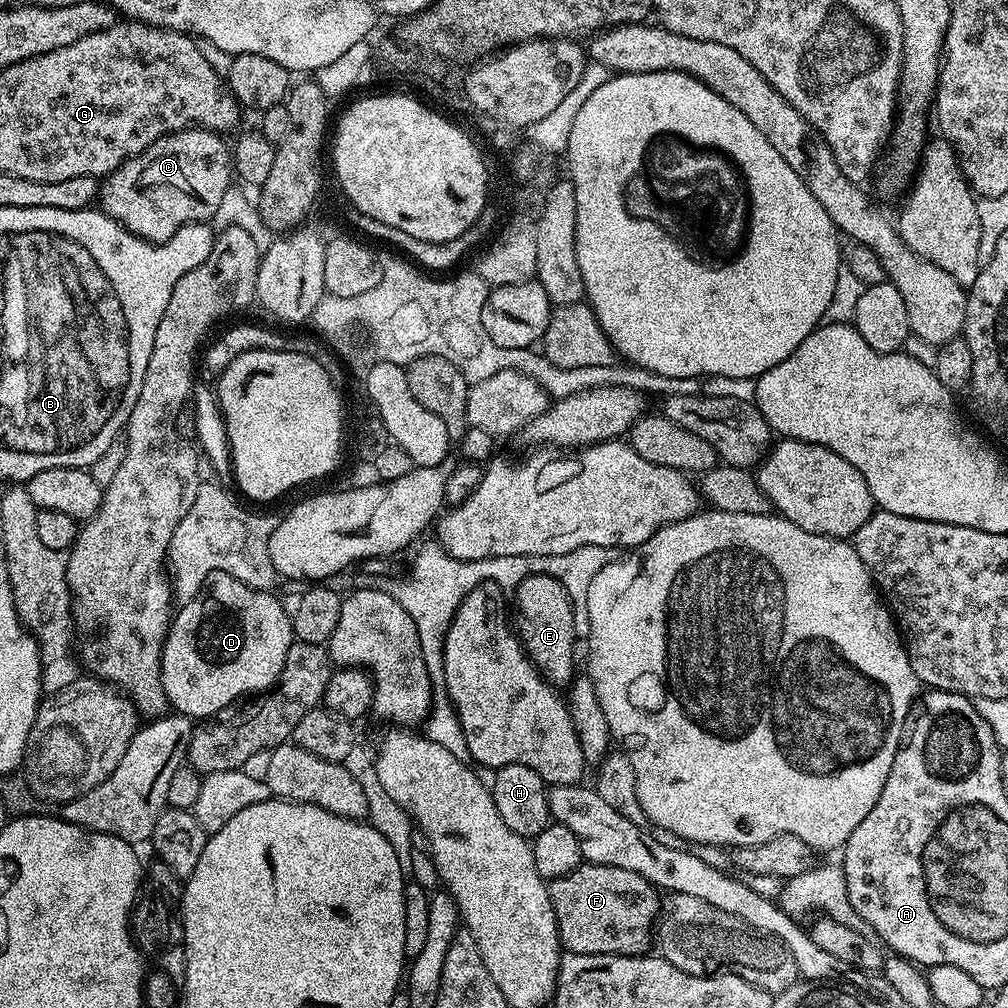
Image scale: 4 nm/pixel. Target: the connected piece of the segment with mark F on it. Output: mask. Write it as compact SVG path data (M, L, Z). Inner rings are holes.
M584 862L570 874L551 881L548 893L564 952L642 956L649 951L662 896L649 880L642 878L642 874L618 866Z

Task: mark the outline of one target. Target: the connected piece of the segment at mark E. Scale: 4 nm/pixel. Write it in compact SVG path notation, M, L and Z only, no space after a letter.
M534 572L514 589L514 596L516 608L524 619L524 632L519 633L524 652L553 688L567 689L574 679L572 659L576 656L578 637L572 603L562 582L545 572Z

